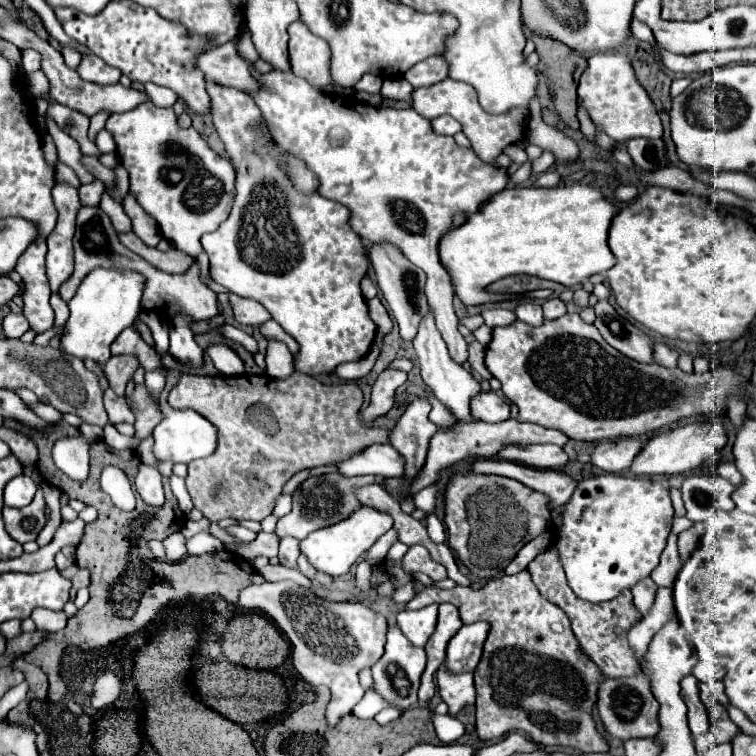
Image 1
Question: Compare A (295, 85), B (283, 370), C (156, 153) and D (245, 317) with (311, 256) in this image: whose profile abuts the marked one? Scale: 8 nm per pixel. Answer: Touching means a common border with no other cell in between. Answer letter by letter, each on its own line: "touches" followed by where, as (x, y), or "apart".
A: touches (342, 205)
B: touches (293, 363)
C: touches (231, 205)
D: touches (253, 299)

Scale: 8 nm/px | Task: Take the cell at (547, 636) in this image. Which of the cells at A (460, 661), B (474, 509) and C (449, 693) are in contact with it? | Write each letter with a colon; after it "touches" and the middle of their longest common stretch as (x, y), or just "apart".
A: touches (484, 640)
B: touches (496, 576)
C: touches (474, 687)

